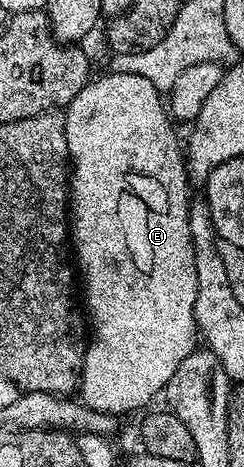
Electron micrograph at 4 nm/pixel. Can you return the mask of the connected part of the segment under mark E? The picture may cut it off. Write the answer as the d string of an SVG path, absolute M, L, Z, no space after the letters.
M111 71L105 75L87 80L64 109L70 151L68 236L80 273L80 288L86 291L84 308L92 329L76 392L92 410L118 418L121 412L145 409L145 404L165 389L176 374L176 366L196 351L194 336L196 340L199 331L194 317L194 243L188 230L192 195L183 145L178 145L163 93L147 78Z

